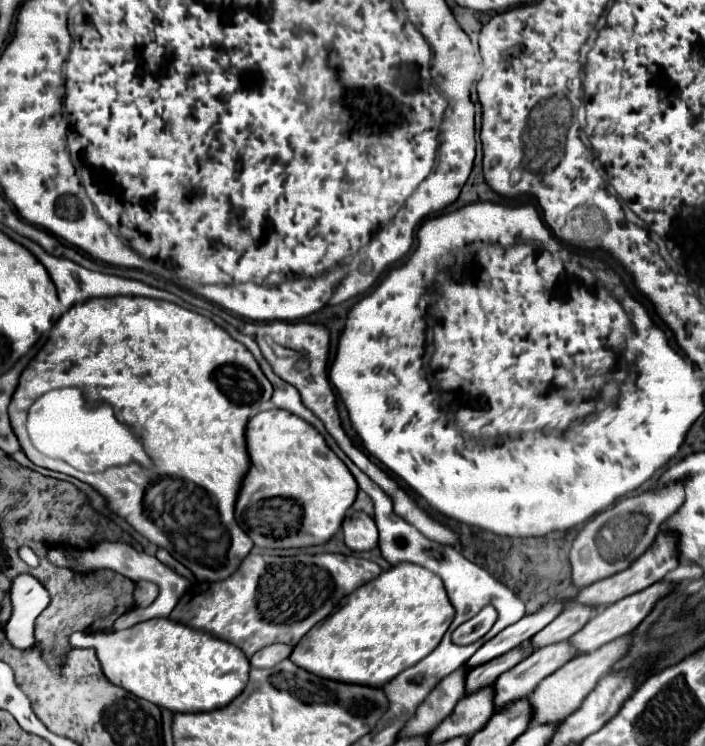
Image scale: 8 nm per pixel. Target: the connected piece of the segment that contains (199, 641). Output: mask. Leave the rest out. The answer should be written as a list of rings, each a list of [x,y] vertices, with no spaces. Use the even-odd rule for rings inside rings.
[[[152,618],[120,632],[74,632],[70,646],[94,646],[112,684],[172,712],[204,712],[230,704],[244,690],[250,672],[240,648],[170,618]]]

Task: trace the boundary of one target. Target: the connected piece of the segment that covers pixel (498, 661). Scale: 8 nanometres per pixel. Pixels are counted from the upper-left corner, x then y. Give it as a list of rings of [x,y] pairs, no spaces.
[[[514,648],[514,650],[502,654],[502,656],[494,658],[494,660],[490,660],[490,662],[474,668],[474,670],[466,676],[466,694],[478,692],[478,690],[482,690],[482,688],[486,688],[486,686],[492,686],[494,680],[496,680],[502,672],[506,672],[508,668],[512,668],[512,666],[514,666],[516,662],[520,662],[522,658],[526,658],[526,656],[522,656],[522,652],[518,652],[518,648]]]

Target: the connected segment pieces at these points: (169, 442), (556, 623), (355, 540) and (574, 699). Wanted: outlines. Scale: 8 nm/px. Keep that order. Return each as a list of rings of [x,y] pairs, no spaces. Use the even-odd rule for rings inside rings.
[[[116,296],[116,298],[92,298],[92,300],[84,300],[84,304],[74,304],[66,314],[62,314],[62,318],[54,324],[54,330],[48,338],[48,342],[42,346],[42,350],[30,360],[30,364],[24,368],[24,372],[20,374],[20,382],[18,388],[12,396],[12,402],[8,406],[8,416],[10,416],[10,426],[20,442],[22,452],[28,456],[30,462],[34,462],[36,466],[54,470],[54,472],[62,472],[68,476],[74,476],[86,484],[90,484],[96,492],[100,492],[106,500],[108,506],[122,516],[128,524],[132,524],[140,534],[144,534],[150,542],[154,542],[158,548],[168,550],[180,564],[184,564],[196,580],[200,582],[220,582],[226,580],[230,574],[236,572],[236,568],[240,566],[240,562],[248,556],[248,552],[254,548],[252,540],[248,538],[248,534],[238,526],[238,522],[234,520],[234,504],[236,504],[236,496],[238,496],[238,488],[240,488],[240,480],[244,478],[244,474],[248,472],[248,452],[246,452],[246,424],[250,420],[250,416],[260,408],[262,402],[268,402],[272,396],[272,384],[266,380],[264,372],[258,368],[258,362],[254,360],[254,356],[250,354],[250,350],[244,344],[238,344],[226,330],[222,330],[218,324],[214,324],[210,318],[200,316],[196,312],[190,312],[178,304],[172,302],[164,302],[164,300],[154,300],[154,298],[134,298],[134,296]],[[66,386],[78,386],[84,390],[86,400],[106,400],[108,404],[112,404],[114,408],[114,416],[118,422],[134,428],[132,432],[140,436],[142,446],[146,450],[146,454],[152,460],[150,468],[142,468],[136,462],[126,464],[126,466],[118,466],[118,468],[108,468],[106,472],[98,472],[98,474],[84,474],[78,472],[76,468],[70,468],[70,464],[62,462],[62,460],[54,460],[48,456],[42,456],[32,444],[30,438],[26,434],[26,412],[28,408],[46,392],[54,390],[54,388],[66,388]]]
[[[574,602],[568,604],[568,608],[556,616],[548,626],[544,626],[540,632],[536,632],[528,642],[534,650],[558,644],[562,640],[568,640],[574,632],[578,632],[592,616],[592,608],[582,608]]]
[[[350,512],[342,524],[344,542],[354,552],[372,550],[378,544],[378,528],[366,512]]]
[[[622,636],[614,642],[598,648],[598,652],[590,652],[586,656],[568,660],[562,668],[558,668],[548,678],[544,678],[538,684],[538,688],[532,692],[532,696],[530,696],[530,706],[534,712],[532,720],[536,720],[538,724],[562,724],[572,712],[576,712],[582,706],[584,698],[598,684],[598,678],[602,674],[606,674],[612,668],[612,664],[626,654],[626,650],[628,650],[628,636]]]

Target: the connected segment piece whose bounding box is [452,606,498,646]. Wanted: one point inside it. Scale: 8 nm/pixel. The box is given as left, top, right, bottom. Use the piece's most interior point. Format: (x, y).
(475, 628)

